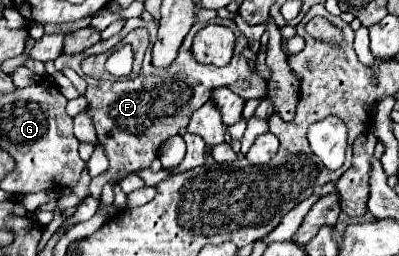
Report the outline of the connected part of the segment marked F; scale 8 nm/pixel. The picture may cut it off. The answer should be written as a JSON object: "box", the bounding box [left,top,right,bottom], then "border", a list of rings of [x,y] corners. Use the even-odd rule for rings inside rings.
{"box":[55,18,267,199],"border":[[[131,18],[125,23],[125,27],[121,32],[113,37],[99,41],[92,47],[86,49],[77,55],[59,55],[55,59],[55,69],[61,71],[63,67],[71,67],[87,81],[87,91],[85,97],[91,105],[91,117],[93,123],[97,127],[97,137],[99,143],[103,145],[103,151],[109,159],[109,171],[91,179],[91,195],[95,199],[101,197],[101,187],[105,183],[109,183],[113,177],[117,175],[127,175],[131,171],[139,171],[151,165],[151,161],[157,157],[157,149],[161,147],[163,141],[167,141],[169,137],[177,135],[179,129],[189,125],[191,115],[203,107],[209,101],[209,91],[213,91],[213,87],[229,87],[231,91],[235,91],[237,95],[241,95],[245,101],[247,99],[263,99],[267,97],[267,83],[261,75],[257,75],[255,71],[249,69],[245,57],[241,55],[249,43],[247,37],[237,29],[237,25],[233,21],[227,19],[215,19],[215,23],[230,27],[236,37],[236,45],[234,54],[229,65],[225,67],[209,67],[209,65],[201,65],[193,59],[191,55],[191,41],[193,35],[205,27],[207,23],[199,21],[191,27],[189,35],[185,37],[185,43],[181,45],[181,51],[177,55],[177,59],[173,61],[173,67],[159,69],[152,65],[152,45],[156,40],[157,34],[150,34],[151,45],[149,46],[142,63],[141,75],[135,79],[125,79],[125,81],[99,81],[93,77],[87,77],[81,69],[81,62],[87,56],[106,53],[115,49],[121,40],[132,30],[145,27],[150,28],[150,22],[145,22],[141,18]]]}

